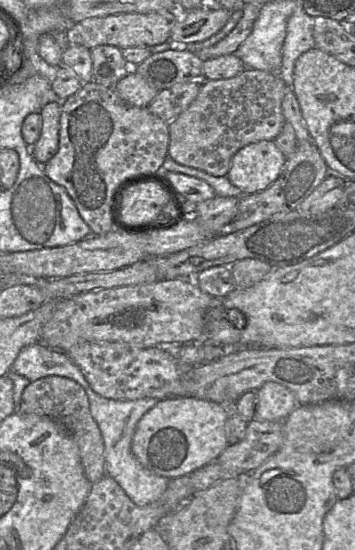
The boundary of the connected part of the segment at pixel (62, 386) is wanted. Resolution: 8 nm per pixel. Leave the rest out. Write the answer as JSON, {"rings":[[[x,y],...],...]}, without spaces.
{"rings":[[[48,376],[31,382],[22,393],[18,412],[47,416],[61,425],[77,444],[84,474],[92,484],[106,475],[103,438],[90,413],[88,397],[77,382],[61,376]]]}

